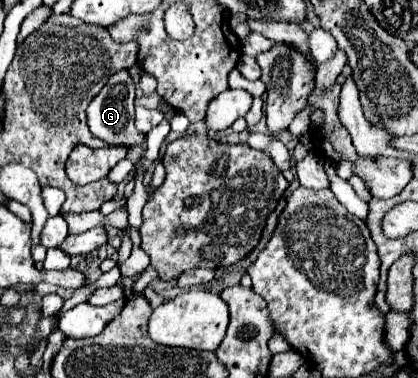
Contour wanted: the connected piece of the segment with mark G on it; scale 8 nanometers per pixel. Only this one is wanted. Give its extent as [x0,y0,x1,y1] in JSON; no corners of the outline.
[88,69,144,147]

